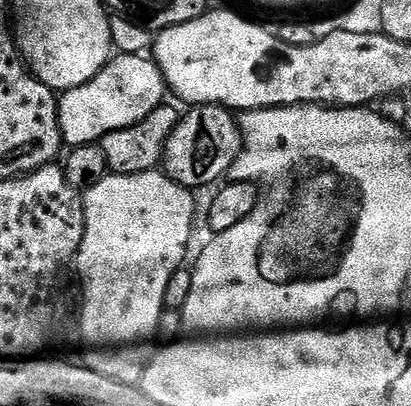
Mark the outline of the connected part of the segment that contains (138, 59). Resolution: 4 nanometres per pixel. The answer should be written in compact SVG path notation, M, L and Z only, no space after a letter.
M113 54L103 67L86 85L63 92L58 99L58 121L60 138L69 148L81 147L87 143L99 144L106 133L114 129L126 129L142 117L150 117L154 109L165 102L166 84L164 74L156 60L147 54Z

